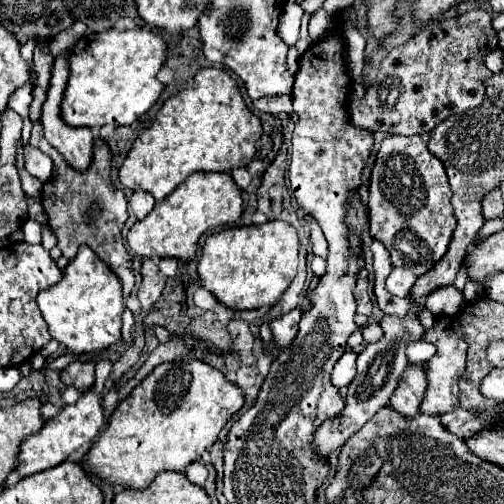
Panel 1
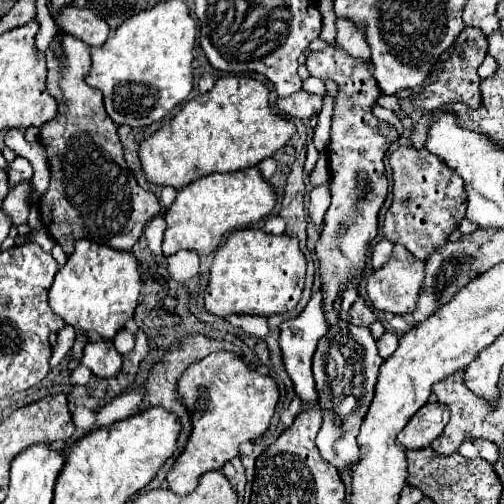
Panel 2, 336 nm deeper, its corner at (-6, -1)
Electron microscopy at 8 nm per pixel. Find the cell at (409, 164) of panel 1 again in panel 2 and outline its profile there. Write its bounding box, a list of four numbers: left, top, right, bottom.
[384,145,466,259]

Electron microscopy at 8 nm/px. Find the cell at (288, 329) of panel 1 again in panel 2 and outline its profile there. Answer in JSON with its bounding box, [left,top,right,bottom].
[280,291,328,409]

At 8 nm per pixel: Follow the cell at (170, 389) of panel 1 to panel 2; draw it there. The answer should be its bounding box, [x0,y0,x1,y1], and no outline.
[168,351,280,495]

